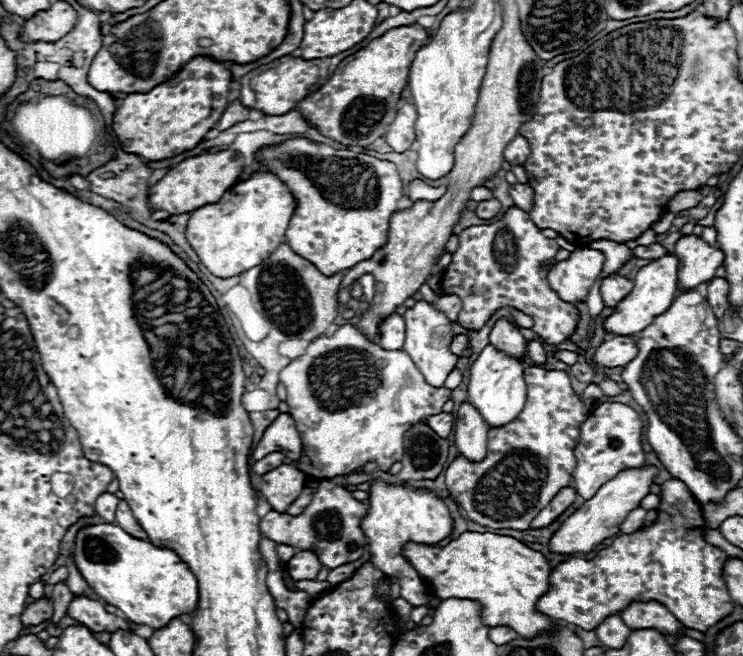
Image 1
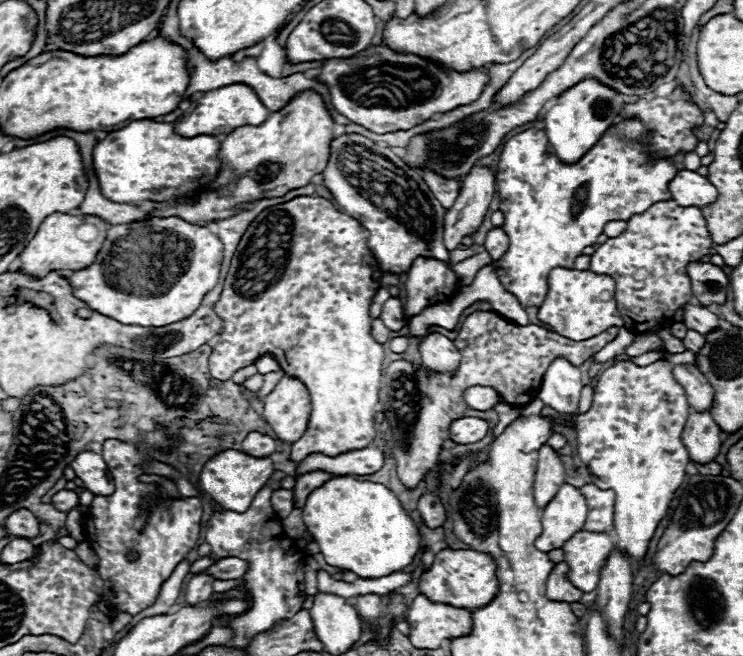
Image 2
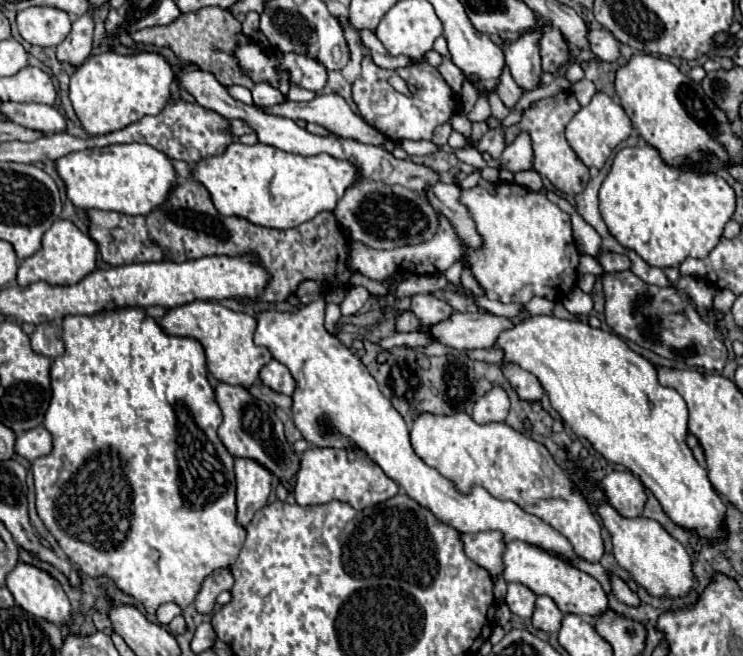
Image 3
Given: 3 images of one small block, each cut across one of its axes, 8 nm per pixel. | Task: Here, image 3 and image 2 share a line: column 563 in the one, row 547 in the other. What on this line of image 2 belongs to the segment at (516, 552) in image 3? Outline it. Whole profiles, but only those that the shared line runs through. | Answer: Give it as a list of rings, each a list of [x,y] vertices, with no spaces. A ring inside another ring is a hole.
[[[576,532],[564,542],[564,562],[568,562],[568,578],[582,592],[592,592],[600,580],[600,568],[614,548],[614,540],[606,532]]]

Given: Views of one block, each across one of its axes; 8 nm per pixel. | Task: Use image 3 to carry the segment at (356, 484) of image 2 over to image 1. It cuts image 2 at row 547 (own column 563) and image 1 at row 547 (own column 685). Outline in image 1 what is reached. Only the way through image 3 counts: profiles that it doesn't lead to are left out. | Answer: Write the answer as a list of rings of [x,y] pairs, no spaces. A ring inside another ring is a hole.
[[[464,532],[446,546],[408,542],[402,556],[418,572],[418,576],[434,590],[440,600],[468,598],[482,602],[482,620],[488,626],[506,624],[522,638],[530,638],[540,630],[548,630],[556,620],[534,610],[536,600],[550,586],[550,564],[546,558],[510,536]]]

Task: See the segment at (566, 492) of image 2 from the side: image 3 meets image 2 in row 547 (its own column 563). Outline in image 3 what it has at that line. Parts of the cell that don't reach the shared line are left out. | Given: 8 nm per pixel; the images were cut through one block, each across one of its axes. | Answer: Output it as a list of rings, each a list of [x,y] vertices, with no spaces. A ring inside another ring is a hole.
[[[314,300],[314,302],[304,304],[296,312],[264,312],[264,314],[260,314],[258,328],[256,328],[256,342],[260,346],[266,346],[272,352],[272,356],[278,362],[282,362],[296,380],[296,388],[292,394],[292,422],[302,432],[304,440],[314,448],[344,448],[344,450],[358,448],[358,450],[362,450],[364,454],[368,454],[368,458],[374,464],[378,464],[382,468],[382,472],[390,480],[394,480],[406,492],[406,496],[410,496],[424,508],[430,508],[430,512],[434,512],[434,516],[438,516],[438,520],[442,520],[444,524],[450,524],[452,528],[456,528],[462,534],[496,530],[496,532],[502,532],[502,536],[504,536],[502,540],[506,540],[506,542],[520,540],[520,542],[538,546],[550,554],[558,556],[562,562],[578,560],[570,542],[558,530],[554,530],[550,524],[542,522],[538,516],[528,514],[514,502],[502,502],[498,498],[492,498],[482,486],[474,486],[468,494],[462,494],[462,492],[458,492],[458,488],[454,486],[452,480],[444,478],[438,470],[434,470],[422,458],[418,458],[414,454],[404,418],[396,412],[396,408],[390,404],[390,400],[386,400],[386,396],[382,396],[376,380],[370,376],[370,372],[366,372],[366,366],[360,362],[360,358],[350,348],[346,348],[336,336],[330,336],[326,332],[324,304],[326,304],[324,300]]]

